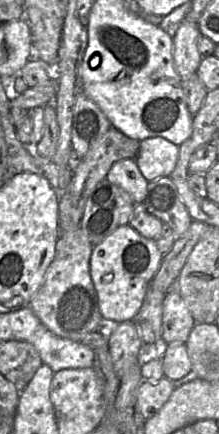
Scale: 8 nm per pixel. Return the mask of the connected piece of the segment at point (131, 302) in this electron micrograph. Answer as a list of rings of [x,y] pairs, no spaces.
[[[128,224],[119,226],[93,246],[89,261],[90,275],[104,319],[118,323],[134,319],[162,257],[163,254],[157,248],[155,240],[145,238]]]

